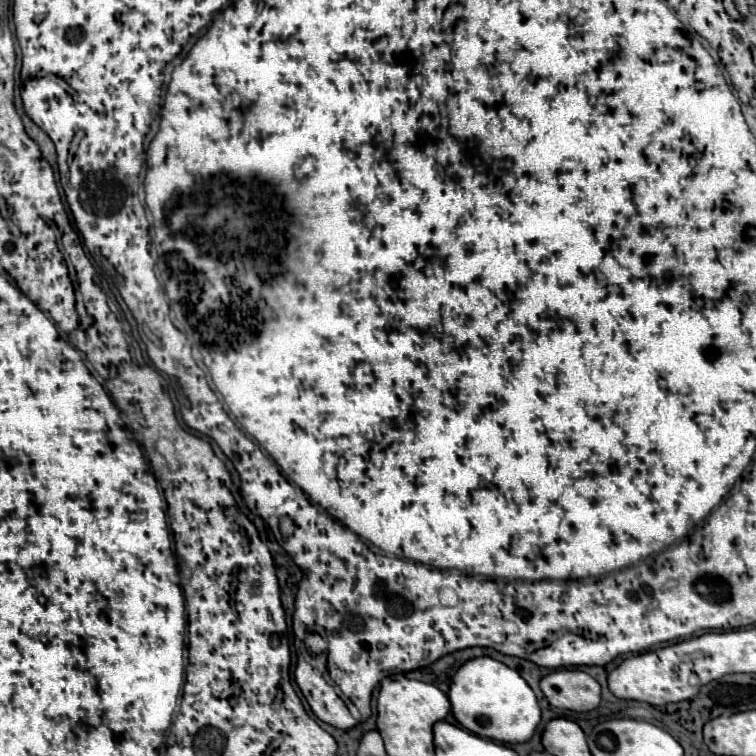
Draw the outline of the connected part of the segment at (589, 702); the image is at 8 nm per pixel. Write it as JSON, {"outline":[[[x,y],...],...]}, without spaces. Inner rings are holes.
{"outline":[[[575,667],[550,671],[540,680],[540,690],[556,708],[590,712],[600,704],[600,684]]]}

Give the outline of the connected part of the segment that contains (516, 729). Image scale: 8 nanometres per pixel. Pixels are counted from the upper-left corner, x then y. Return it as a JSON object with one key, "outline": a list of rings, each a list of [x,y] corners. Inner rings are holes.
{"outline":[[[482,656],[458,668],[448,692],[452,714],[462,728],[504,744],[528,742],[540,722],[540,706],[526,680],[506,664]]]}

